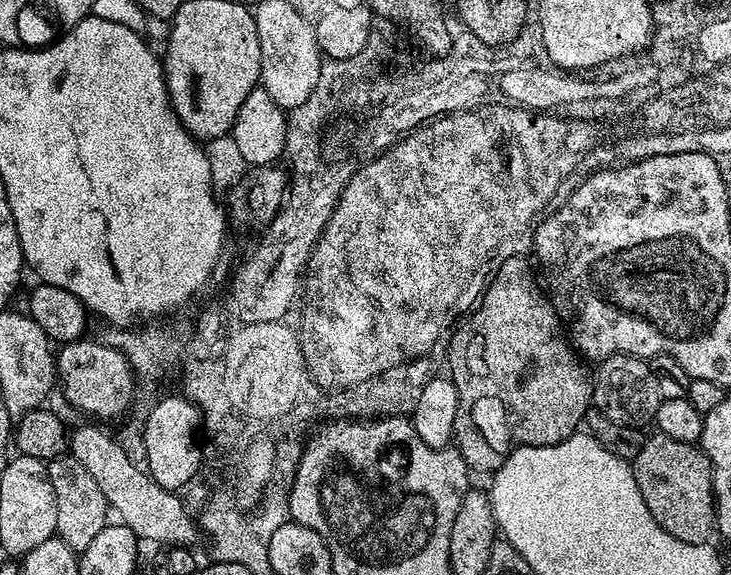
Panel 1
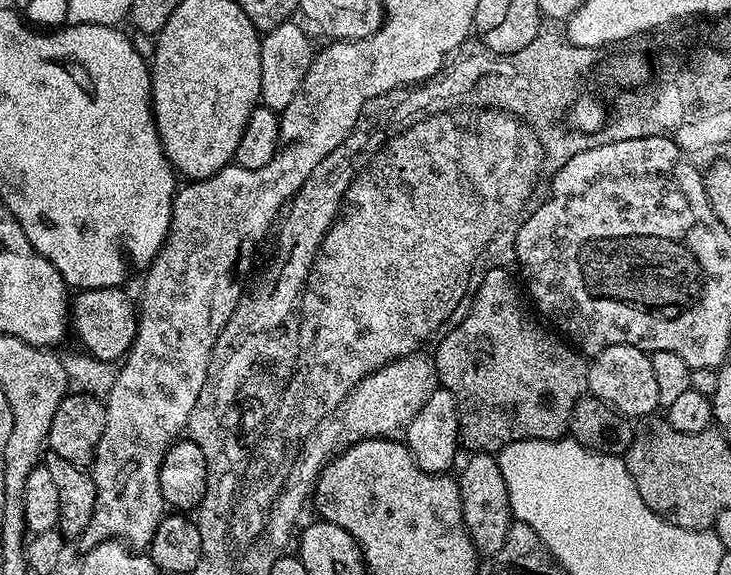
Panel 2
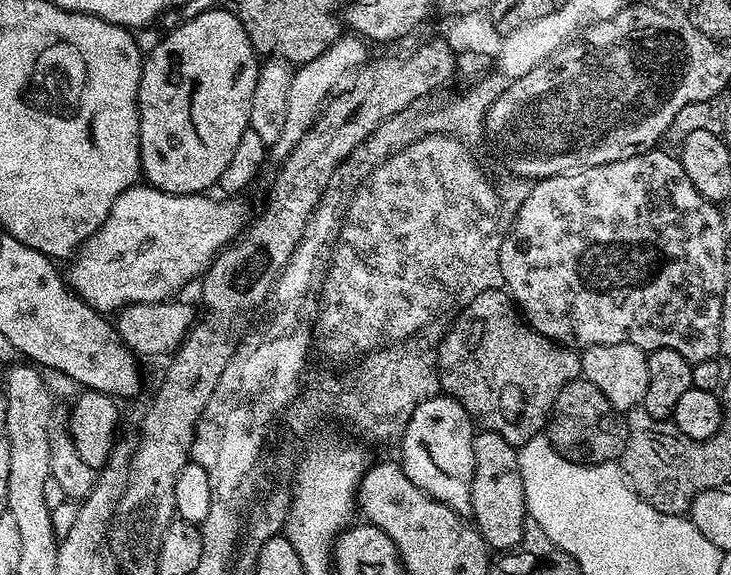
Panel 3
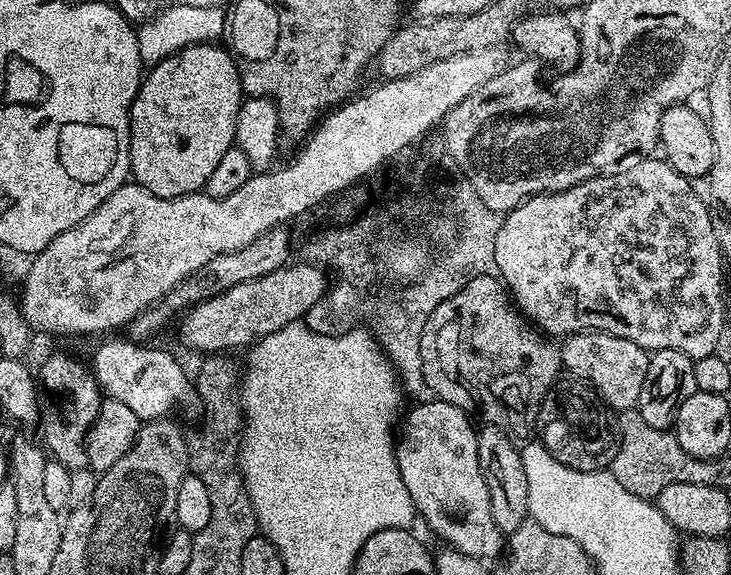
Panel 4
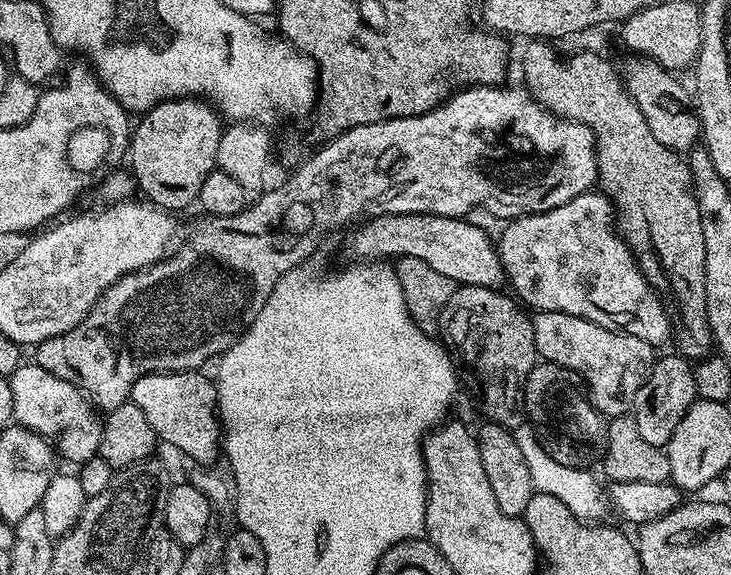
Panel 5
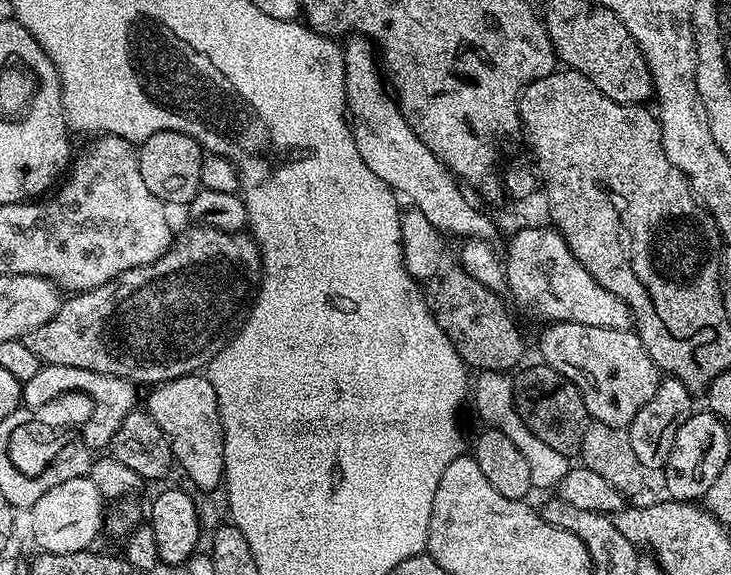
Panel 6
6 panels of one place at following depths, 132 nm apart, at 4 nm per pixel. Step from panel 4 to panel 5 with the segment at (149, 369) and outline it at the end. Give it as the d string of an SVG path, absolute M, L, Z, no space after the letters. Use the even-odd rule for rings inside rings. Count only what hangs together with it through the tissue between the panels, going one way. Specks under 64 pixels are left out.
M200 370L190 372L152 372L149 376L138 378L132 387L131 403L146 414L150 426L154 426L157 437L161 441L178 446L181 450L197 460L201 466L212 466L216 459L222 456L222 425L218 415L218 401L216 399L216 386L211 379L204 377Z

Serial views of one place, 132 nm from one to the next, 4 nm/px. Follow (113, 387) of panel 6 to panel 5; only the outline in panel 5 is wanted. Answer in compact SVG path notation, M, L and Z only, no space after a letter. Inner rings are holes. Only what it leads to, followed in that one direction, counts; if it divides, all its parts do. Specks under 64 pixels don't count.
M34 362L21 363L8 381L10 394L14 394L15 423L19 427L29 428L44 437L73 466L81 466L98 456L104 425L93 401L76 385L50 374L50 370L42 370L42 366Z

